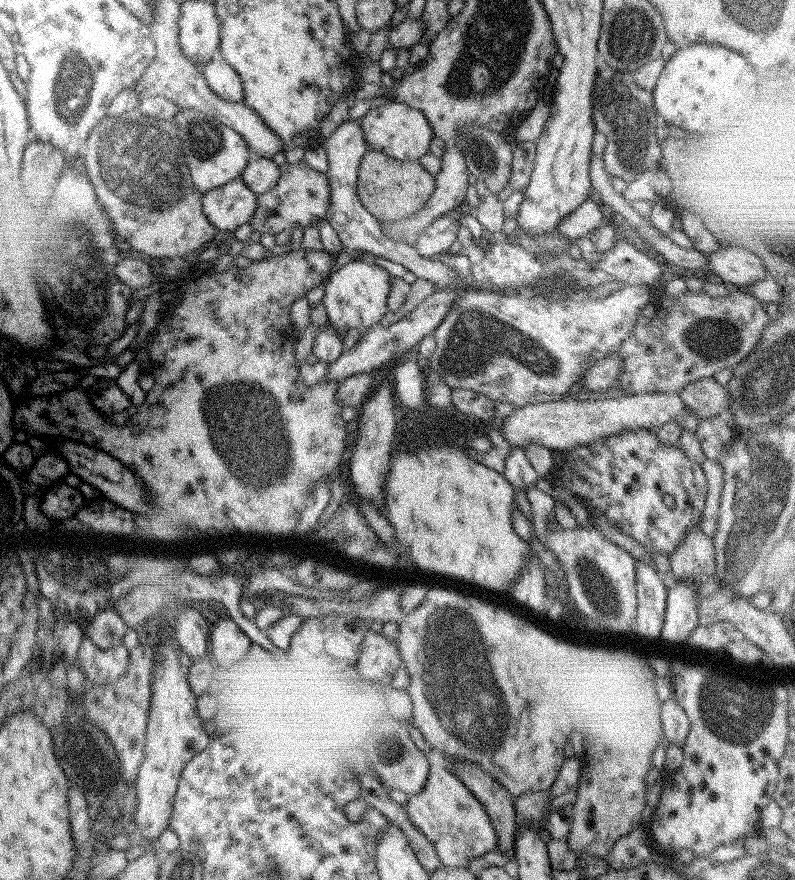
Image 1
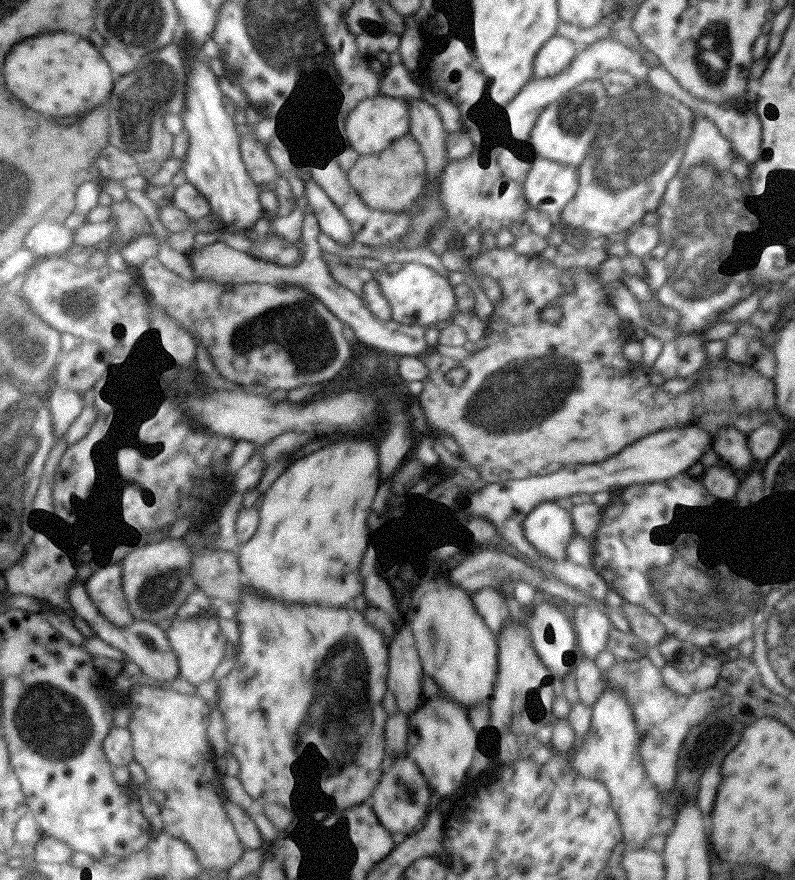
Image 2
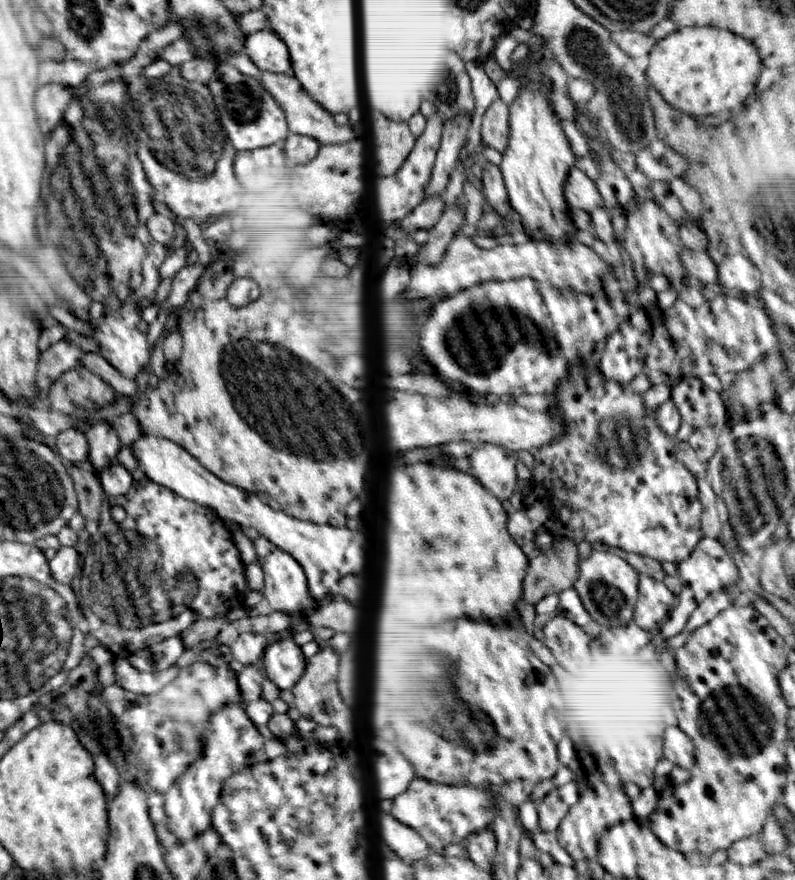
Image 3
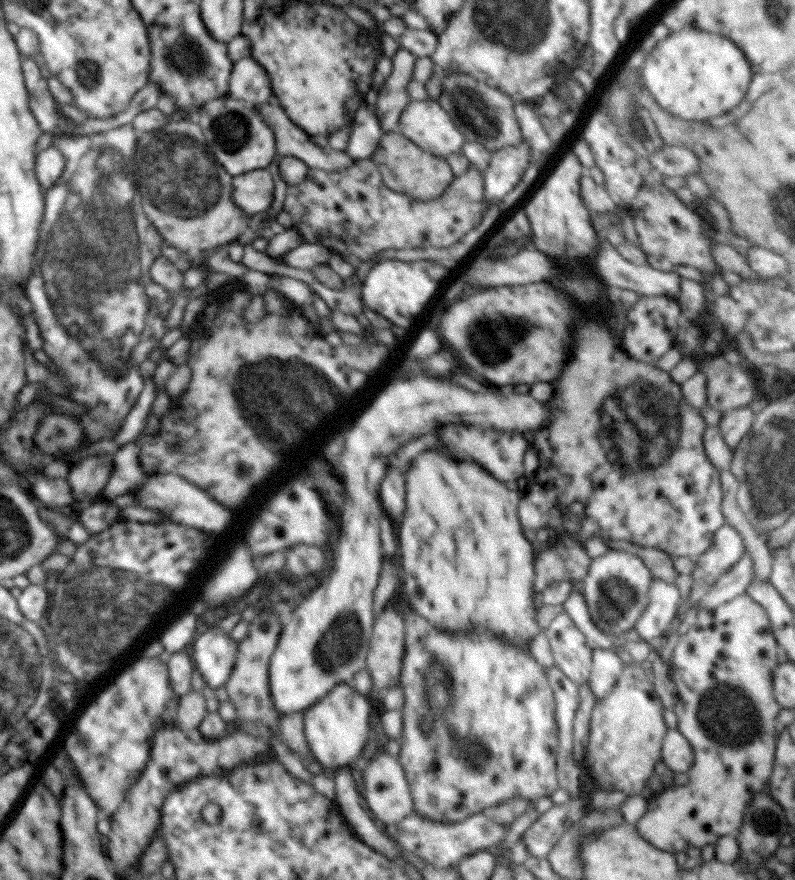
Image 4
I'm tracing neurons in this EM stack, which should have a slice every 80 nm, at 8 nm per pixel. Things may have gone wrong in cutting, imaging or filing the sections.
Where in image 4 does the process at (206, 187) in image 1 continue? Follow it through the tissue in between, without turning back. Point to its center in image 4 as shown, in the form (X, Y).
(241, 141)

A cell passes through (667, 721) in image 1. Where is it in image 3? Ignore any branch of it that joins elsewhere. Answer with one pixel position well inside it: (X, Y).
(679, 749)

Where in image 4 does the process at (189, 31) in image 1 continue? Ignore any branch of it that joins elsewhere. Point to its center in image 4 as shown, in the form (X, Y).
(223, 9)

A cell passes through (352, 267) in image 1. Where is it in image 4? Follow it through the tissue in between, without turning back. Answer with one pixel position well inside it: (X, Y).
(402, 292)

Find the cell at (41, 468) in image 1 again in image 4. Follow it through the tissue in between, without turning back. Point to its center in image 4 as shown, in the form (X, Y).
(89, 476)

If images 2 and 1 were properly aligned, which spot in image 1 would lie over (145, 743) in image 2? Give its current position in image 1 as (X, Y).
(654, 723)

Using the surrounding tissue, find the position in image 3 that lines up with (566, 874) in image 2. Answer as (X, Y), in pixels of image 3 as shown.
(270, 849)

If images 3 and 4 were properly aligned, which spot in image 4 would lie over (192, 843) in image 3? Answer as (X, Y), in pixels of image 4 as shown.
(132, 856)

